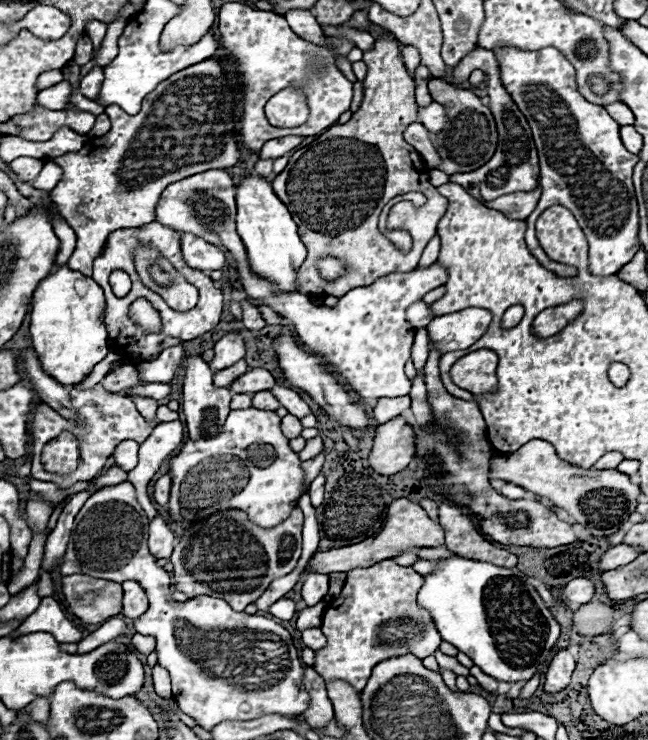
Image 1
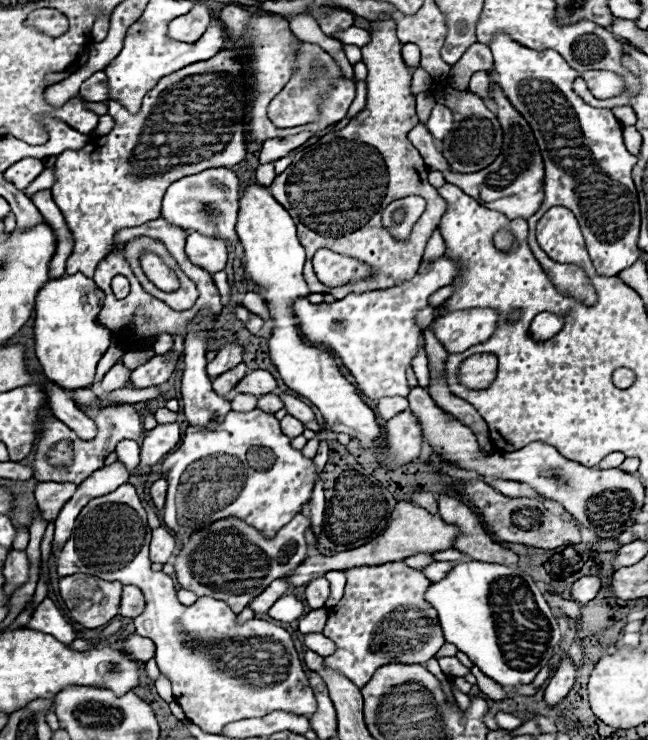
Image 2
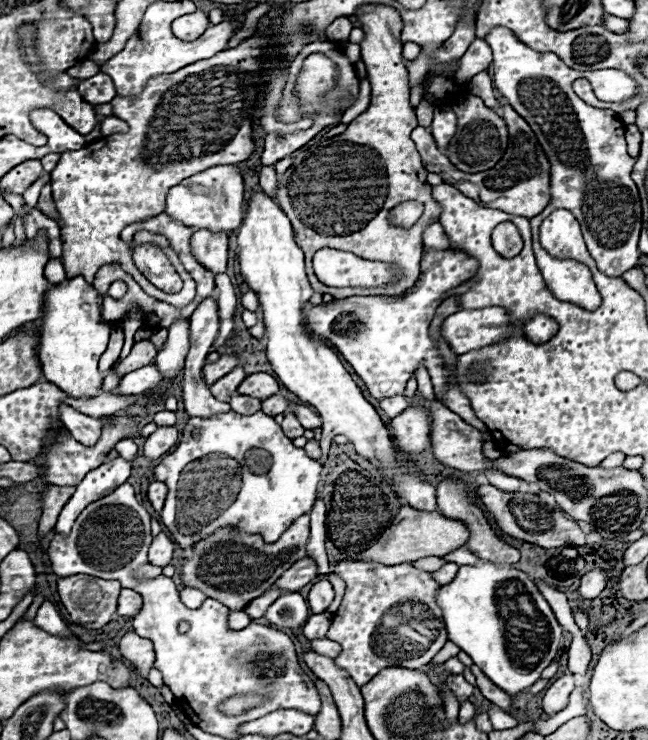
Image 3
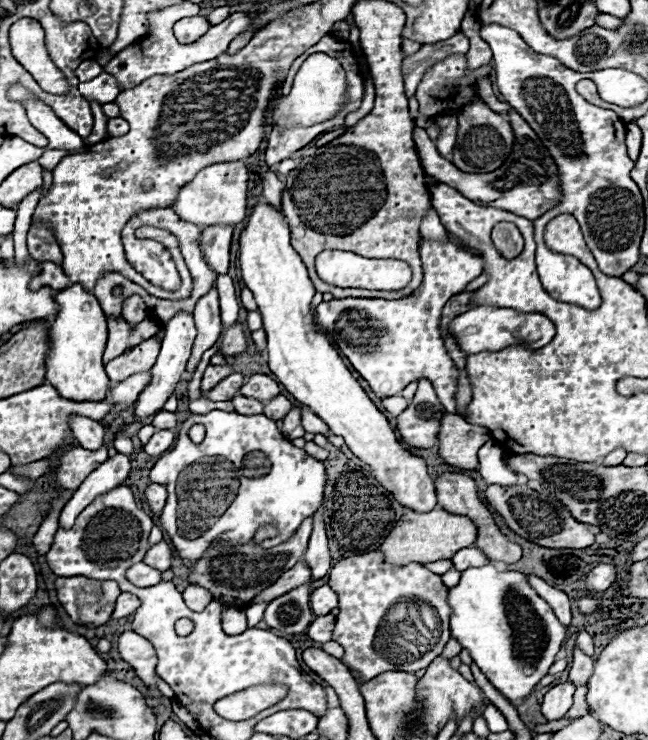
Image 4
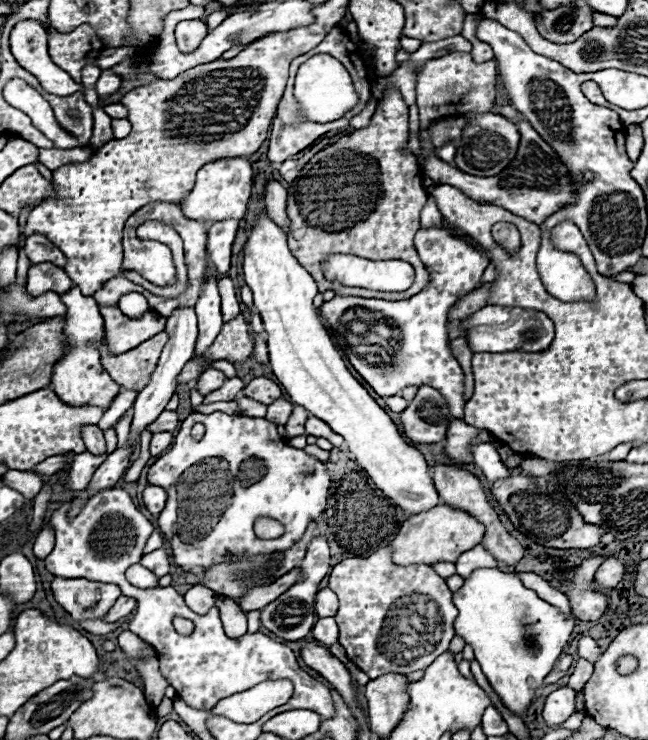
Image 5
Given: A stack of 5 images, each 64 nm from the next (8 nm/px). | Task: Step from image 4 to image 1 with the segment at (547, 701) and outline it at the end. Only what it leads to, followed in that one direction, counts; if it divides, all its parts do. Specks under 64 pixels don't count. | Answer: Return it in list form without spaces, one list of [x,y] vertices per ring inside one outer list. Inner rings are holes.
[[[564,648],[560,652],[556,652],[556,656],[550,660],[548,670],[546,670],[546,682],[544,682],[544,690],[546,692],[560,692],[570,684],[570,676],[576,668],[576,660],[574,656]]]

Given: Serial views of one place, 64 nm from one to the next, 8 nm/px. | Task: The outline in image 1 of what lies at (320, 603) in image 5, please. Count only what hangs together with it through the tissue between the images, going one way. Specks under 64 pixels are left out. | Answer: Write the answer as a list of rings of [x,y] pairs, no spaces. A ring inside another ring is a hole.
[[[306,572],[304,586],[302,586],[302,598],[308,606],[314,606],[328,594],[328,576],[318,572]]]

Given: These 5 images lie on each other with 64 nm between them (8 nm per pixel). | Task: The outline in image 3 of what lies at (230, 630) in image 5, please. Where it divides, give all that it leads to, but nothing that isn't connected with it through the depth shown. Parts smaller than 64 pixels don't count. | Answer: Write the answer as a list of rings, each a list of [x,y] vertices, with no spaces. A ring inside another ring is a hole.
[[[240,610],[240,612],[230,612],[230,616],[232,616],[232,626],[230,626],[230,630],[240,630],[240,628],[248,626],[250,620],[252,620],[244,610]]]

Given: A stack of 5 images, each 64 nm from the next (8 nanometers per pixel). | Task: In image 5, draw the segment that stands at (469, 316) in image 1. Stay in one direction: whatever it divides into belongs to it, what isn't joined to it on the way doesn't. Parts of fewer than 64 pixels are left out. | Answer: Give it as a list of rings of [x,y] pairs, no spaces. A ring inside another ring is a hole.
[[[484,306],[476,310],[472,316],[462,320],[466,330],[468,348],[472,352],[508,352],[508,350],[522,350],[522,352],[542,352],[550,346],[554,338],[554,324],[544,312],[536,310],[522,310],[510,306]]]

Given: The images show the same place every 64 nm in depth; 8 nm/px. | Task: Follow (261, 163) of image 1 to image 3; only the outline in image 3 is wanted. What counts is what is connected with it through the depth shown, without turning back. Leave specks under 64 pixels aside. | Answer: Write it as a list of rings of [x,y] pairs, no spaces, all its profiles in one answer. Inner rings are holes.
[[[262,166],[260,170],[260,188],[274,198],[274,192],[276,192],[276,172],[274,172],[274,166]]]

